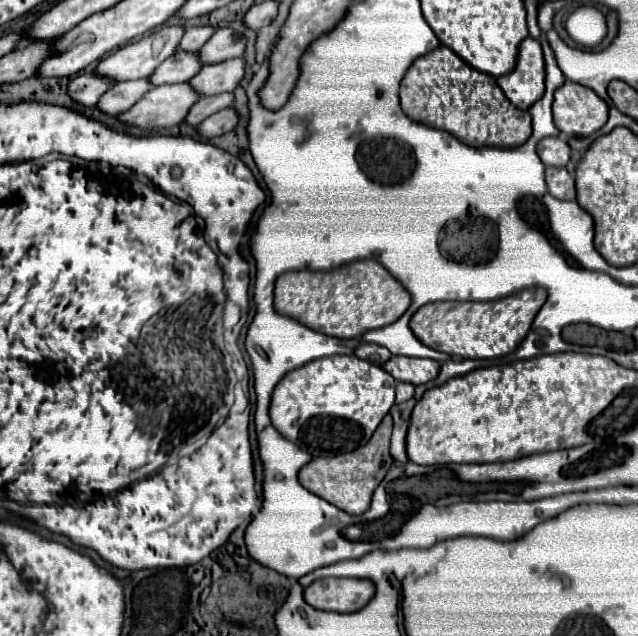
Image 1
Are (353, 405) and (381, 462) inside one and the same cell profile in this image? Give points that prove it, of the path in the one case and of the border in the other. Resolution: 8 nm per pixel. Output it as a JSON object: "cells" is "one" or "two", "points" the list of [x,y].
{"cells":"two","points":[[312,457],[333,457],[361,449],[361,446],[365,446],[373,437],[383,418],[389,413]]}

